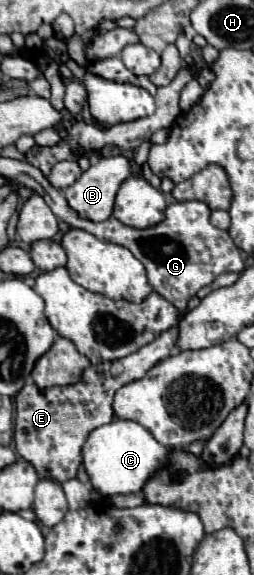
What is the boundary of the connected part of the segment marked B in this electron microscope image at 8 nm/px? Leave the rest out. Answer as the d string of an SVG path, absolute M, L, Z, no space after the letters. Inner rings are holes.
M123 155L101 157L93 161L93 165L87 171L83 171L83 175L71 187L65 189L65 199L69 207L73 207L79 213L79 217L89 221L105 221L113 213L113 201L117 189L129 175L131 175L131 163L127 157Z

